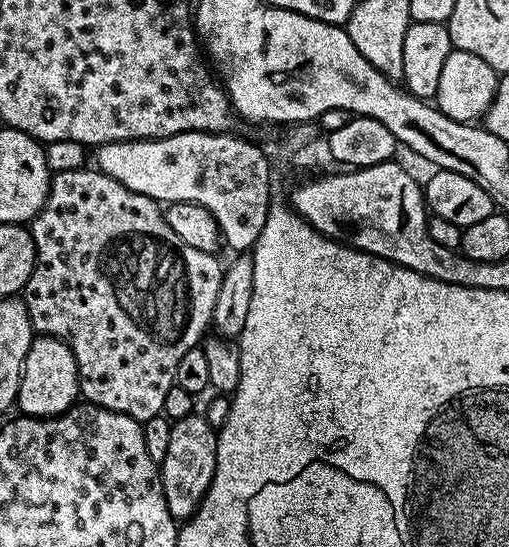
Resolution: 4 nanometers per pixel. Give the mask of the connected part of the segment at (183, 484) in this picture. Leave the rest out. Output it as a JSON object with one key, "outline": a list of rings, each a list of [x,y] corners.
{"outline":[[[190,415],[171,424],[171,439],[167,442],[167,455],[159,462],[163,495],[175,519],[188,519],[201,506],[215,475],[217,430],[212,429],[204,415]]]}

